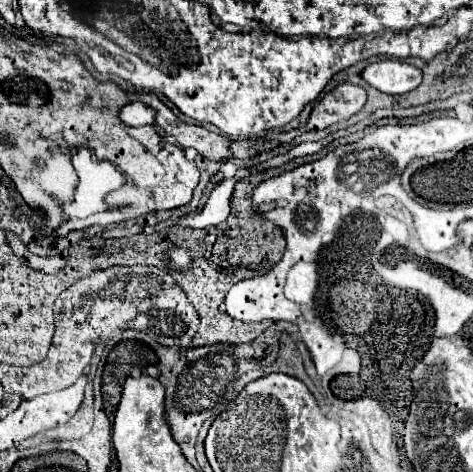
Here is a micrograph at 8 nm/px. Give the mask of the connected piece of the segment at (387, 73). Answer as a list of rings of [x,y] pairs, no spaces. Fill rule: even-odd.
[[[381,60],[363,70],[363,80],[385,94],[405,94],[421,84],[421,70],[399,60]]]

